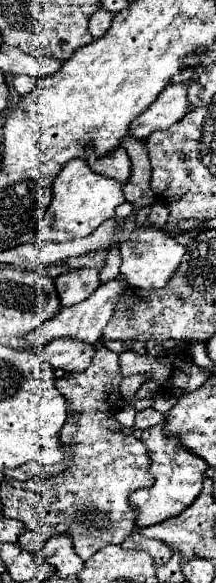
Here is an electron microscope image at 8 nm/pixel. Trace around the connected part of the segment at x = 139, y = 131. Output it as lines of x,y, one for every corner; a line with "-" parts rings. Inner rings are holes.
186,83
168,85
150,109
142,113
142,117
136,117
130,123
130,137
134,139
148,139
154,131
162,131
172,127
176,121
180,121
188,113
188,101
186,101

